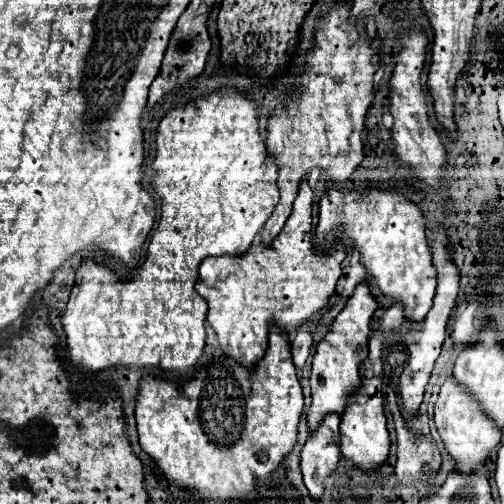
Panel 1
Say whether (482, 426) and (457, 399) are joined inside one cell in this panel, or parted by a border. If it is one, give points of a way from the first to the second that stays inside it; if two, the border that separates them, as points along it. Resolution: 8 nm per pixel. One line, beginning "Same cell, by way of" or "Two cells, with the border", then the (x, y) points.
Same cell, by way of (477, 418), (459, 407)

